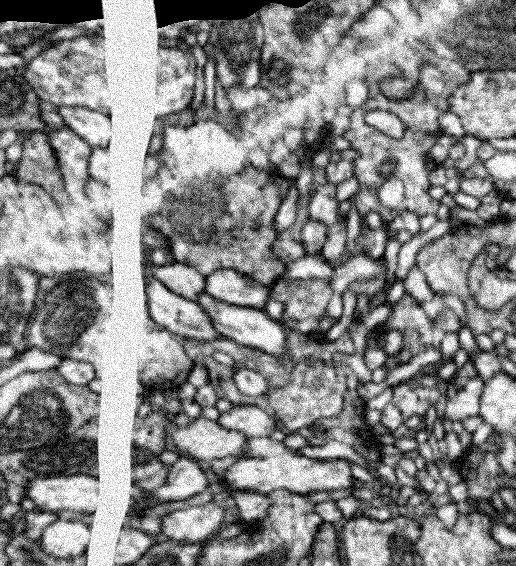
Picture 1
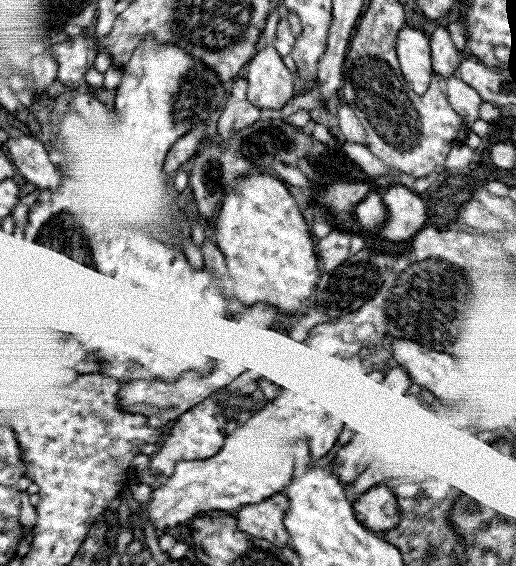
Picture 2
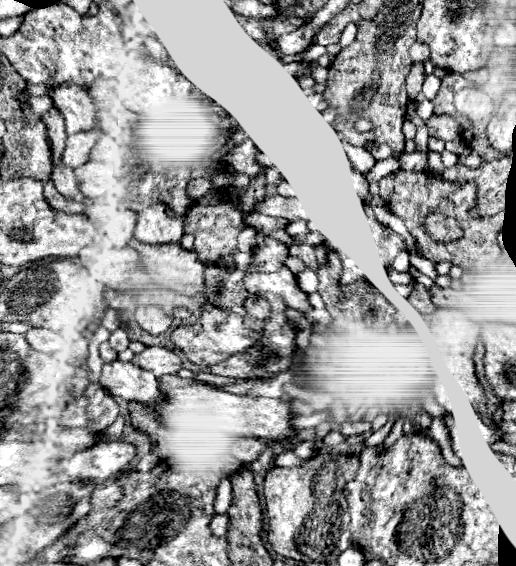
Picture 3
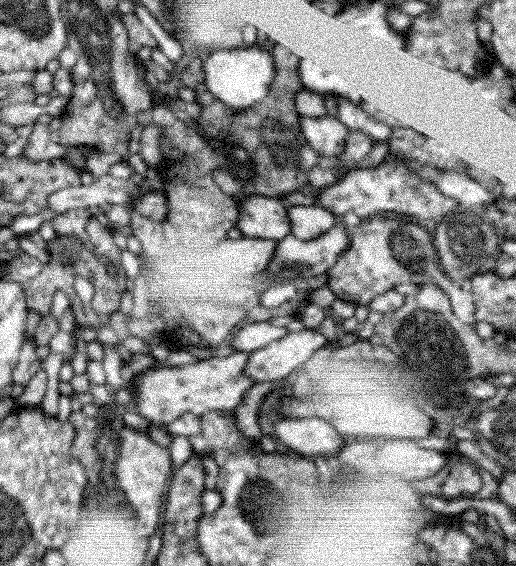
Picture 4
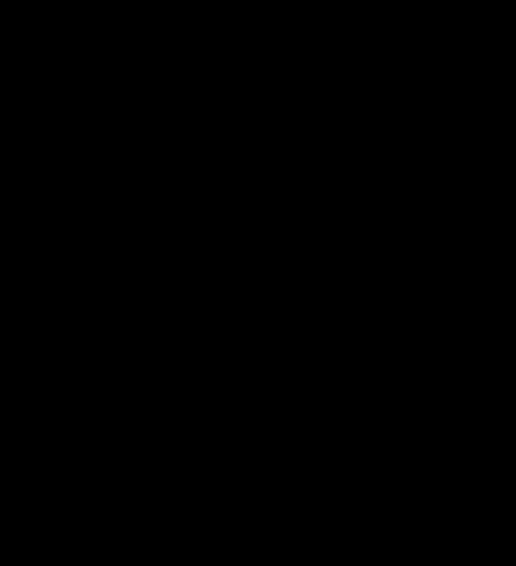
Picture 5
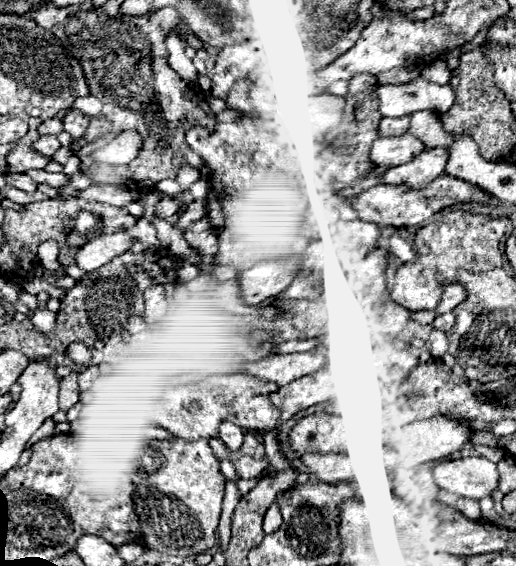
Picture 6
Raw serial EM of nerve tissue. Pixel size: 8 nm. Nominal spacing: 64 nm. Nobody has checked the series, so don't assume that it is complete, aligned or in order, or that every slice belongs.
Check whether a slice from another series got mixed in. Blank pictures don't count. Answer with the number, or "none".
2

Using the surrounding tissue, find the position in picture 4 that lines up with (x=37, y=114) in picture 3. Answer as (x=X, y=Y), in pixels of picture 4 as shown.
(x=432, y=17)

